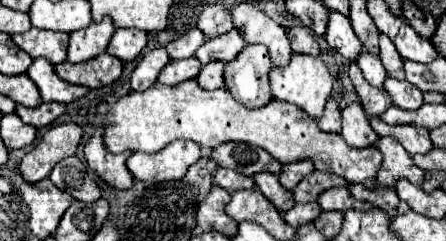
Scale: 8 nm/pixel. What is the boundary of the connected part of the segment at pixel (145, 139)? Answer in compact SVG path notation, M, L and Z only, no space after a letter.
M165 48L151 50L143 56L131 76L131 90L145 92L129 92L119 102L111 106L105 118L105 144L115 154L123 150L141 150L141 152L159 152L173 140L193 140L203 148L215 148L223 142L247 142L257 144L267 150L281 164L311 160L317 170L333 172L343 176L349 184L363 184L367 188L375 188L375 174L381 166L381 152L373 146L367 148L349 148L339 134L329 134L319 130L317 122L309 118L301 108L271 100L263 108L247 108L237 102L229 90L205 90L197 84L197 80L187 80L177 86L155 84L159 72L167 66L169 54Z

